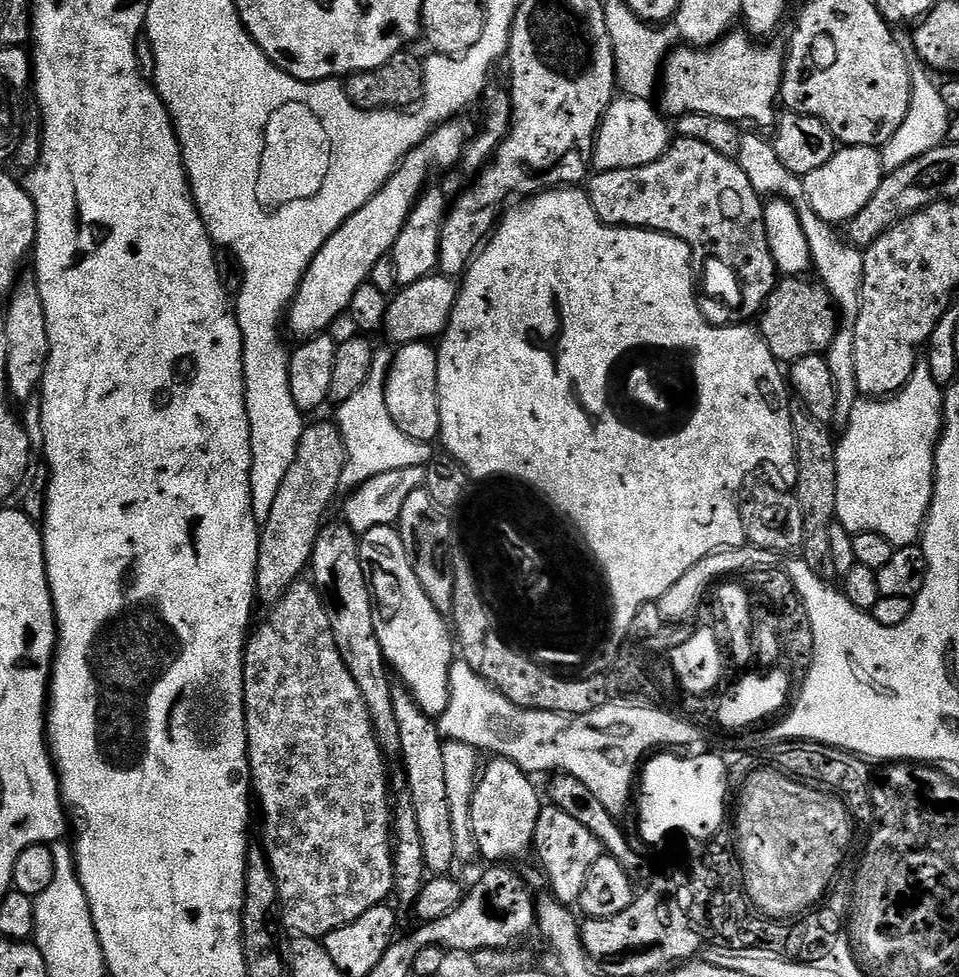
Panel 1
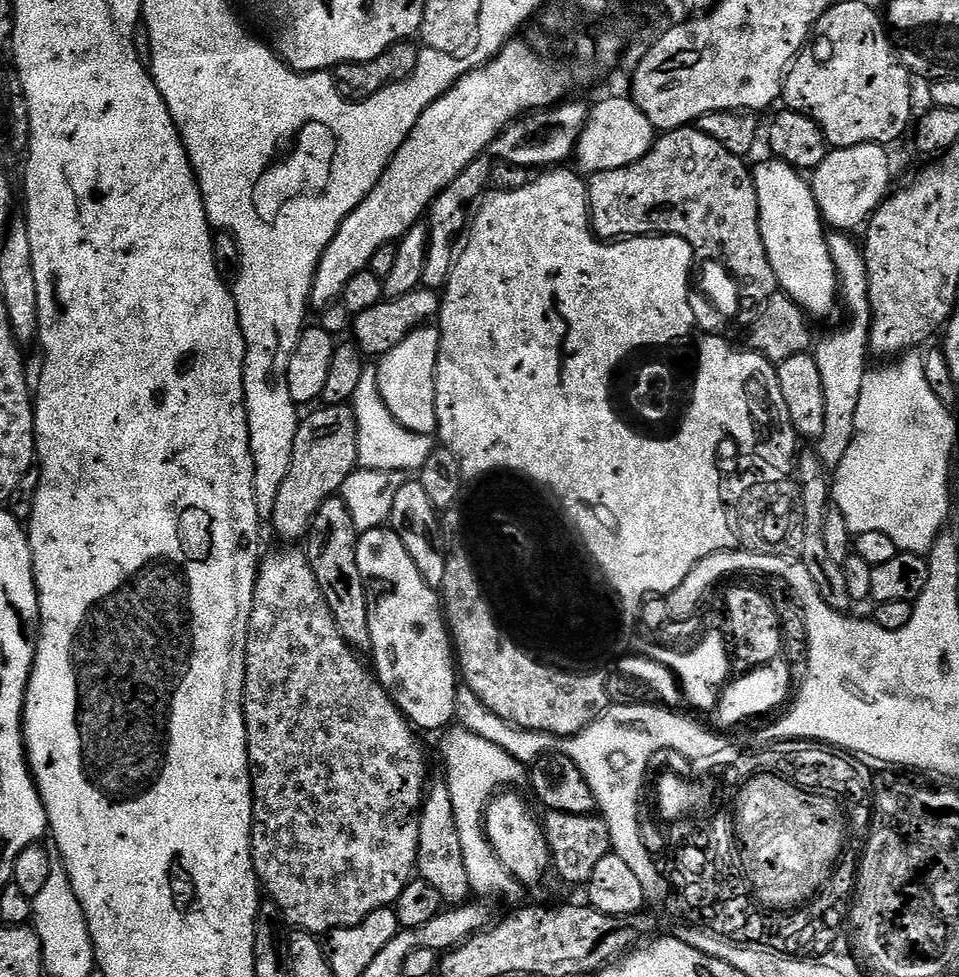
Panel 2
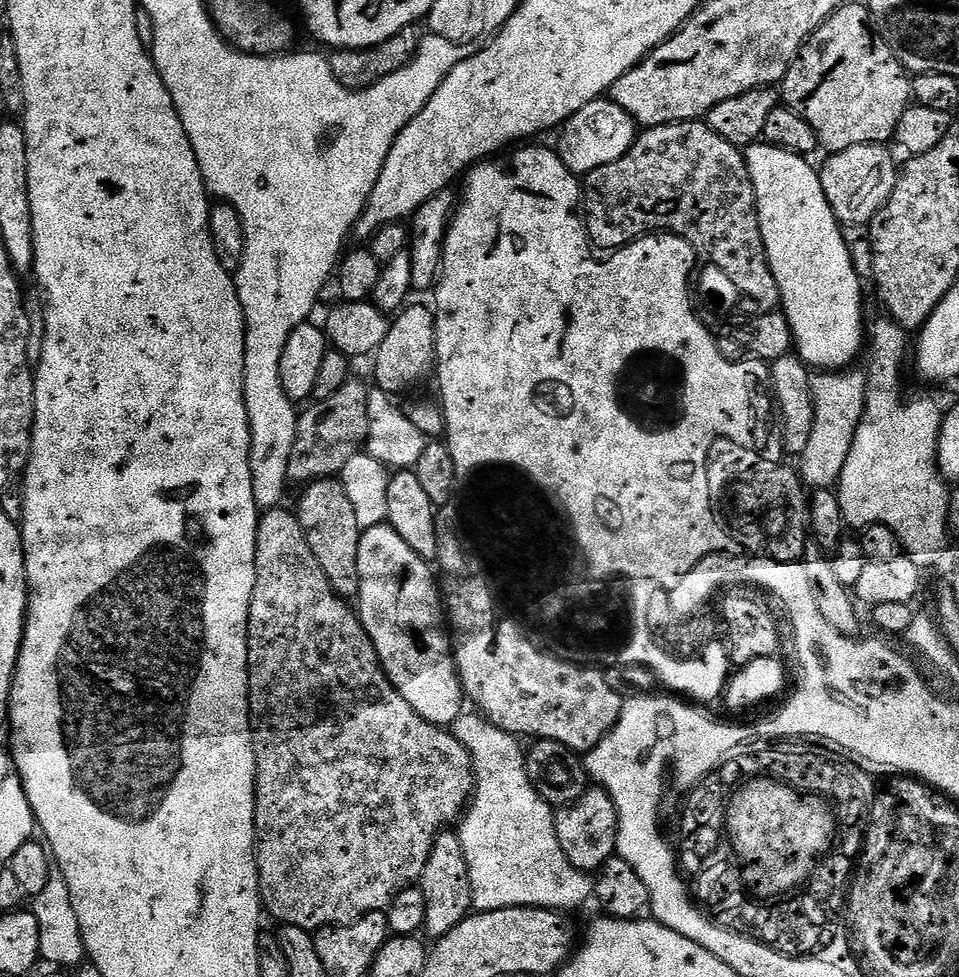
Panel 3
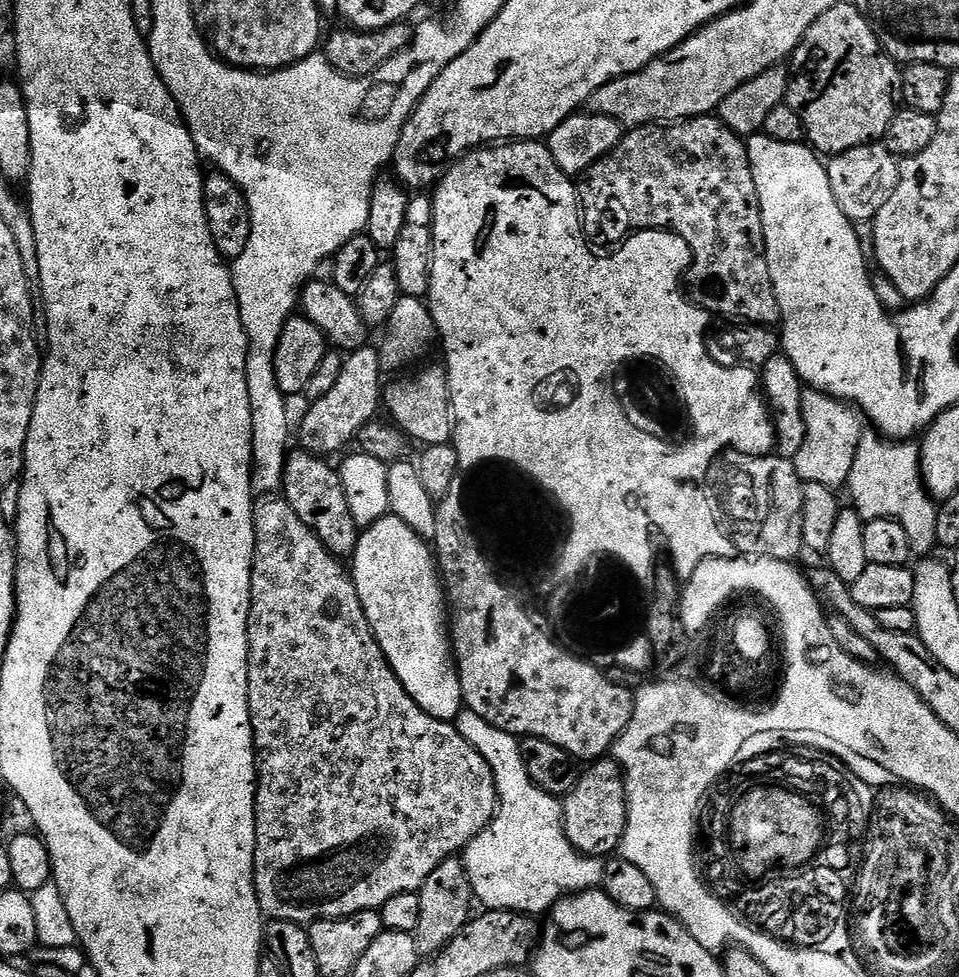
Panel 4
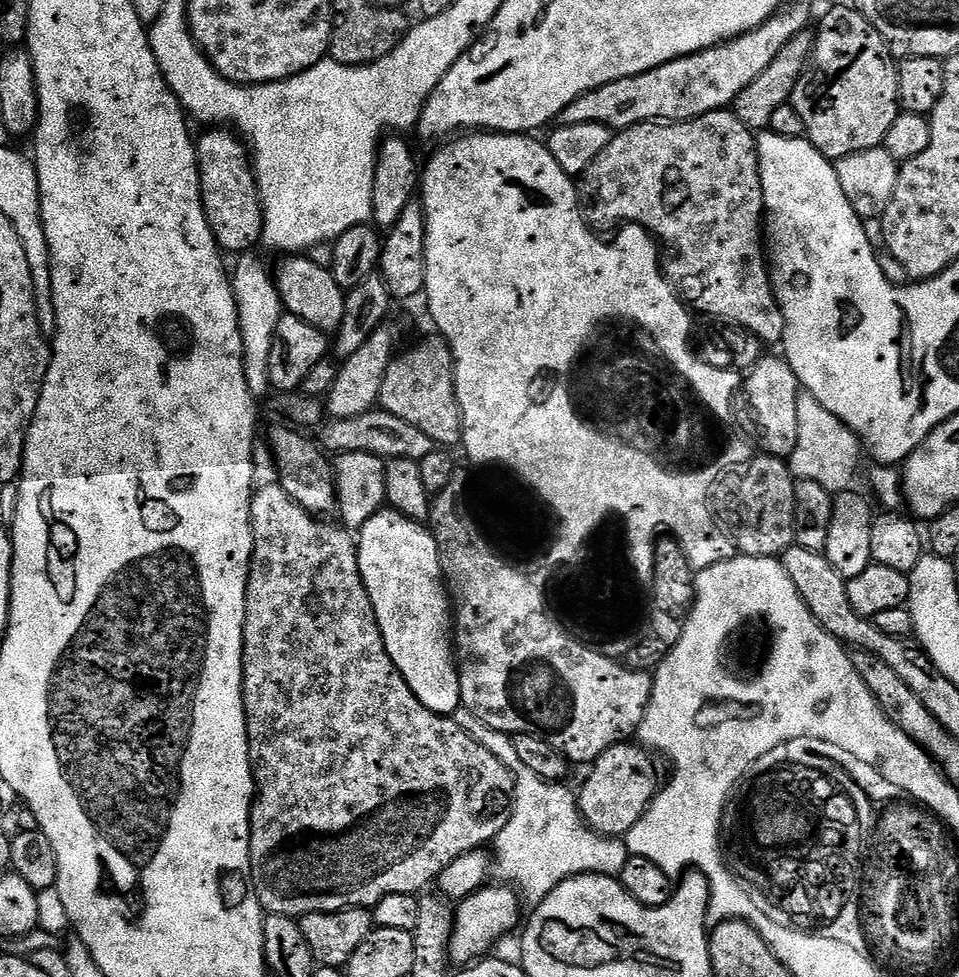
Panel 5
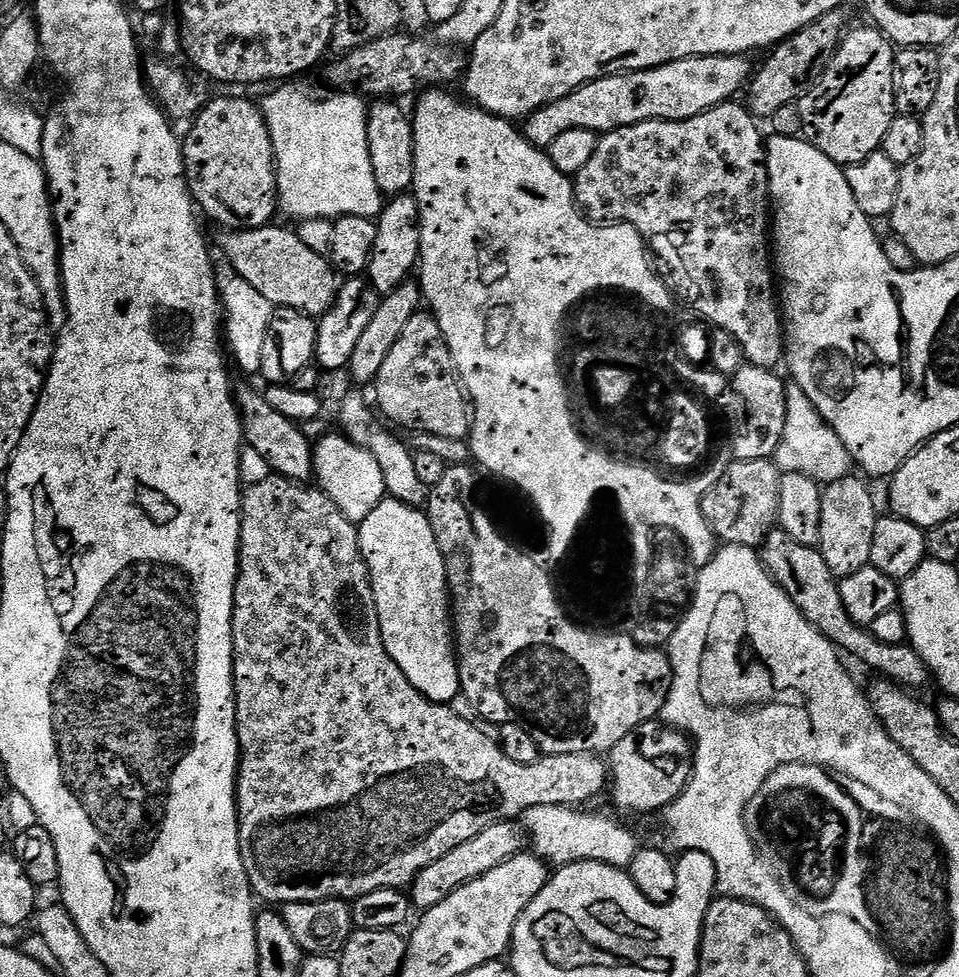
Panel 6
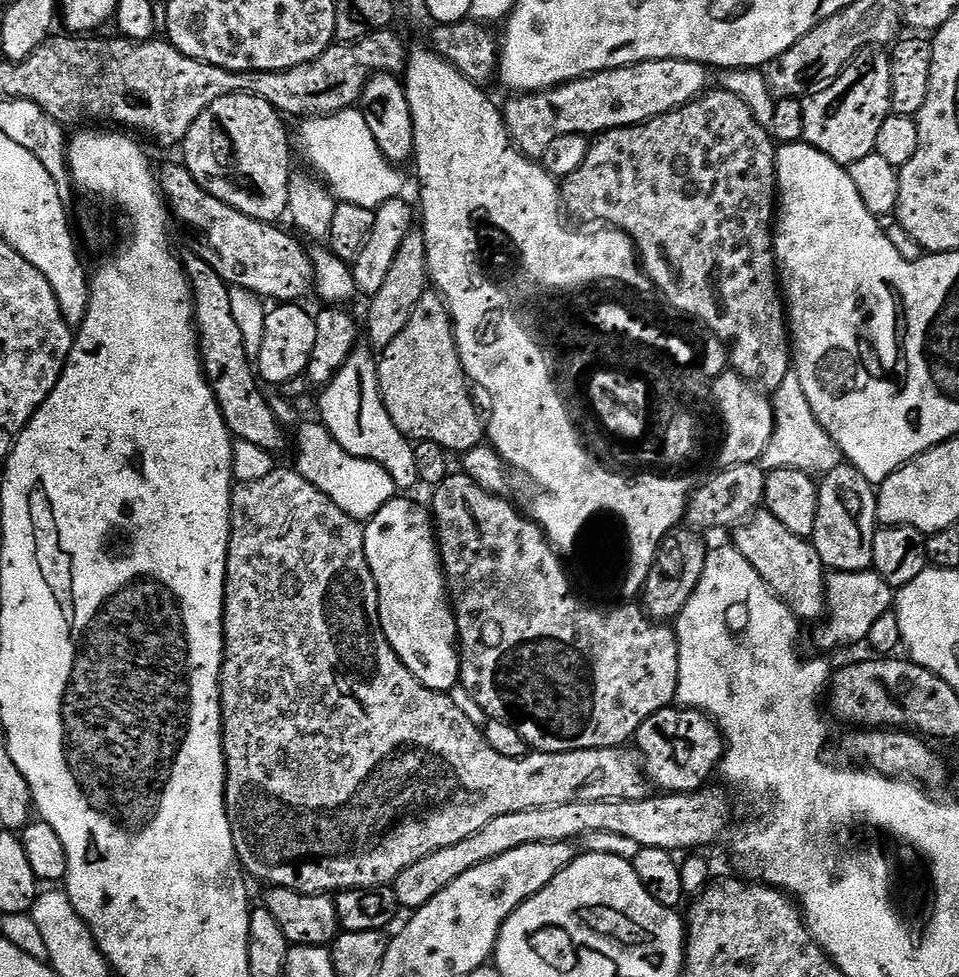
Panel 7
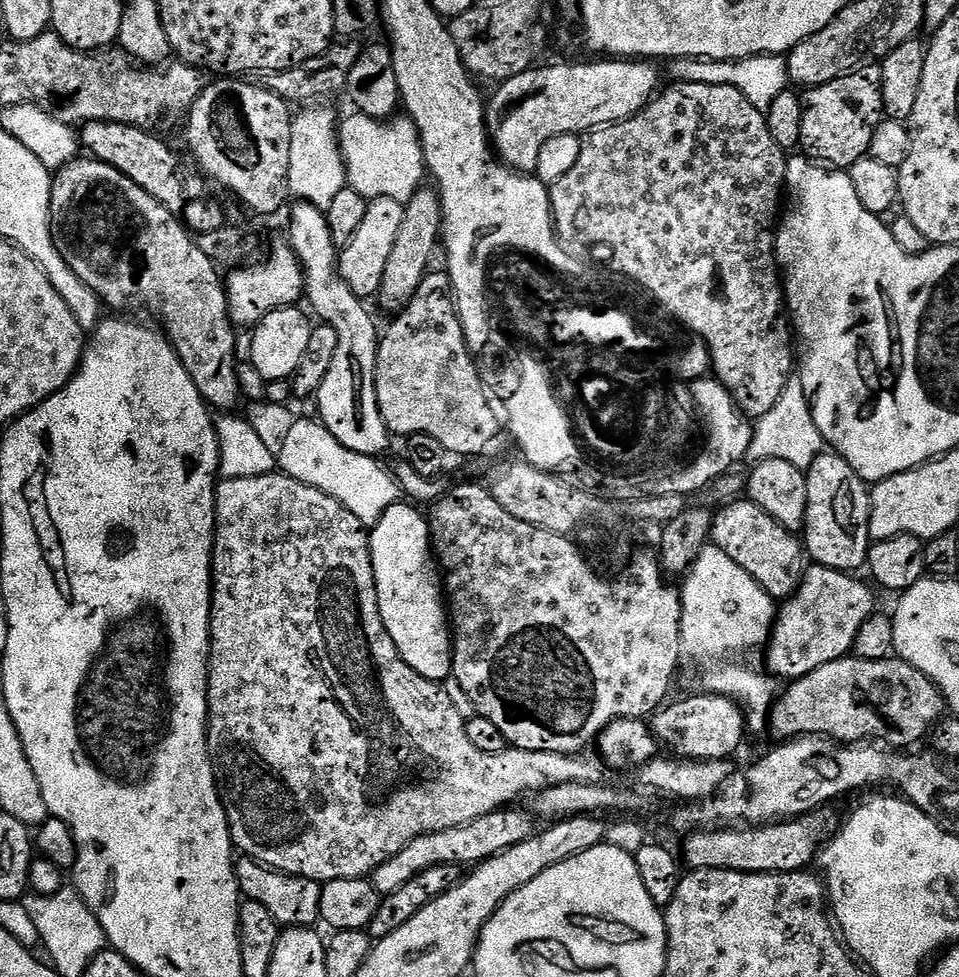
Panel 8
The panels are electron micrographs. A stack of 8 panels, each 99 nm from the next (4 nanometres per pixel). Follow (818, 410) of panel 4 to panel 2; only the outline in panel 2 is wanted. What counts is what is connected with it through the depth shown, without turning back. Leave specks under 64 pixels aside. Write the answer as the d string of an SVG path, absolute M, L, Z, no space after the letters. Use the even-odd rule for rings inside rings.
M832 230L827 233L828 249L836 267L838 281L838 300L848 311L848 321L837 332L829 334L825 340L817 339L814 355L818 362L818 371L822 373L822 391L826 393L826 427L818 442L818 451L824 467L835 470L850 447L850 438L854 438L854 413L858 411L858 397L862 395L862 378L870 367L870 349L868 335L872 329L872 307L870 306L870 278L866 274L864 249L851 240L844 230Z

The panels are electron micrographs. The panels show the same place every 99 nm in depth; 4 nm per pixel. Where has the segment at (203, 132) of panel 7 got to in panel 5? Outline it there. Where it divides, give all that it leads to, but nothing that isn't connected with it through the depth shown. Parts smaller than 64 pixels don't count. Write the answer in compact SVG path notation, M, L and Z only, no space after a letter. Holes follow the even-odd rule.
M208 130L204 137L199 137L198 143L196 144L196 157L200 163L200 193L202 194L202 202L204 203L204 213L208 219L208 225L210 230L214 234L216 239L216 247L223 250L225 253L236 252L235 254L248 254L253 251L252 248L255 244L259 245L261 243L264 234L264 211L260 205L260 191L256 185L256 176L252 172L252 162L250 159L250 153L241 137L237 135L235 131L232 130Z

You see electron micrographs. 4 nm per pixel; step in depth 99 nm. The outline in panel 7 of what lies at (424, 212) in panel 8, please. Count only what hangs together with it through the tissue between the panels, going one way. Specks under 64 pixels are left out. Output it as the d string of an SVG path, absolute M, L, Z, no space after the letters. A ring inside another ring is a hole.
M413 230L402 238L402 246L398 246L398 254L394 254L394 263L390 266L390 274L386 274L386 282L382 282L382 290L374 294L368 301L368 328L366 324L366 340L373 349L382 350L394 342L398 334L410 322L412 311L418 302L429 291L428 255L423 231Z

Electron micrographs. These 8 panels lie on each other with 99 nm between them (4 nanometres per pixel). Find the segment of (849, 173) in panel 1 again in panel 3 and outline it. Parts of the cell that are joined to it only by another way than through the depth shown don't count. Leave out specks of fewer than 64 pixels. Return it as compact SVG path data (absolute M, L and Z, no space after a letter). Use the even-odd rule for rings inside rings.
M883 144L850 146L850 150L831 153L824 168L819 169L822 190L841 225L867 225L879 208L888 203L898 175L898 164L892 161L888 150Z

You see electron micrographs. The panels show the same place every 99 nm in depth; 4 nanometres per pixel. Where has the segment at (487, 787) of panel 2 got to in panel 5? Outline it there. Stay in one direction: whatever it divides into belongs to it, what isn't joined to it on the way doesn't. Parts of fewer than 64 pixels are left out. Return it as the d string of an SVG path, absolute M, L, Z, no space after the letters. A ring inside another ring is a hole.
M457 708L454 719L462 730L466 730L466 734L470 734L470 738L474 738L474 742L486 746L486 750L490 750L512 771L516 782L512 813L494 841L494 872L505 885L515 888L527 903L529 900L529 905L535 906L571 876L593 872L599 876L619 877L630 855L627 843L615 836L601 836L587 827L573 789L571 792L564 788L568 786L563 783L538 778L527 766L522 766L514 750L512 736L494 730L494 726L486 726L486 722L482 722L478 714L470 714L468 708Z

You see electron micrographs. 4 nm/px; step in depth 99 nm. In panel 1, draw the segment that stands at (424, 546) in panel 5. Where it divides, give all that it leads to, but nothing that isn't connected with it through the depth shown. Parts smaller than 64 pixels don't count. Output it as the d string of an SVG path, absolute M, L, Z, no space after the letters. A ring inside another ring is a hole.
M393 525L375 526L370 531L363 533L359 537L360 542L360 561L362 562L362 570L366 574L368 583L372 589L372 598L374 601L374 630L378 634L378 642L382 646L382 654L384 655L384 661L388 663L389 669L394 673L395 679L399 683L403 684L405 688L410 690L410 694L414 698L414 702L418 702L418 706L428 716L433 718L440 718L440 715L445 711L449 711L452 702L452 689L450 685L453 683L454 677L448 667L452 664L452 652L454 656L454 636L450 631L449 621L445 618L445 615L437 611L436 607L430 598L426 598L426 590L422 590L422 582L418 582L418 574L414 574L414 566L410 566L410 558L406 554L406 546L402 546L402 538L399 531Z

